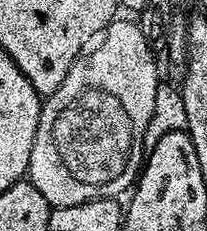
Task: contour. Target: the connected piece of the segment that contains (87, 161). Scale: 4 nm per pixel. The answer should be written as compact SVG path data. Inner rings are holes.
M113 18L95 46L74 61L70 73L66 73L66 81L43 100L26 179L52 208L73 207L95 199L116 199L135 184L146 162L143 138L147 122L153 116L155 90L162 79L156 76L157 56L142 35L139 22L120 18Z

